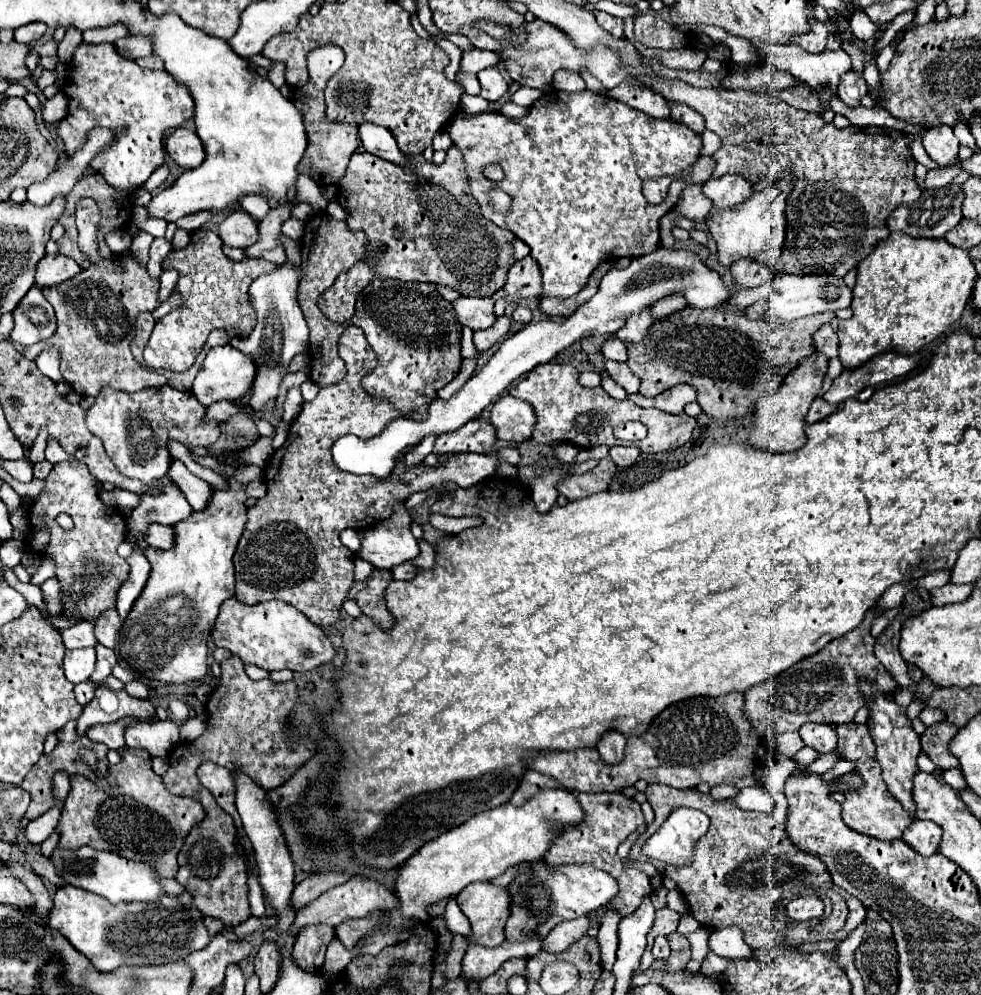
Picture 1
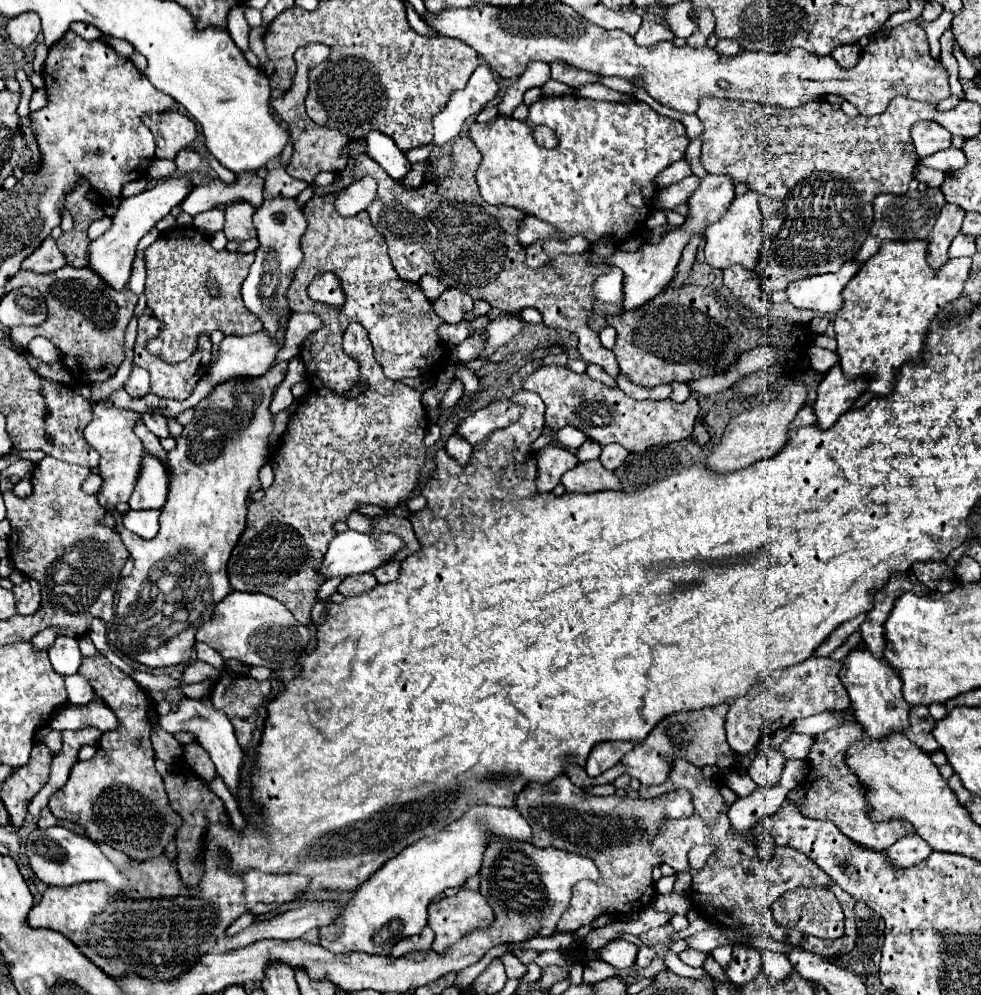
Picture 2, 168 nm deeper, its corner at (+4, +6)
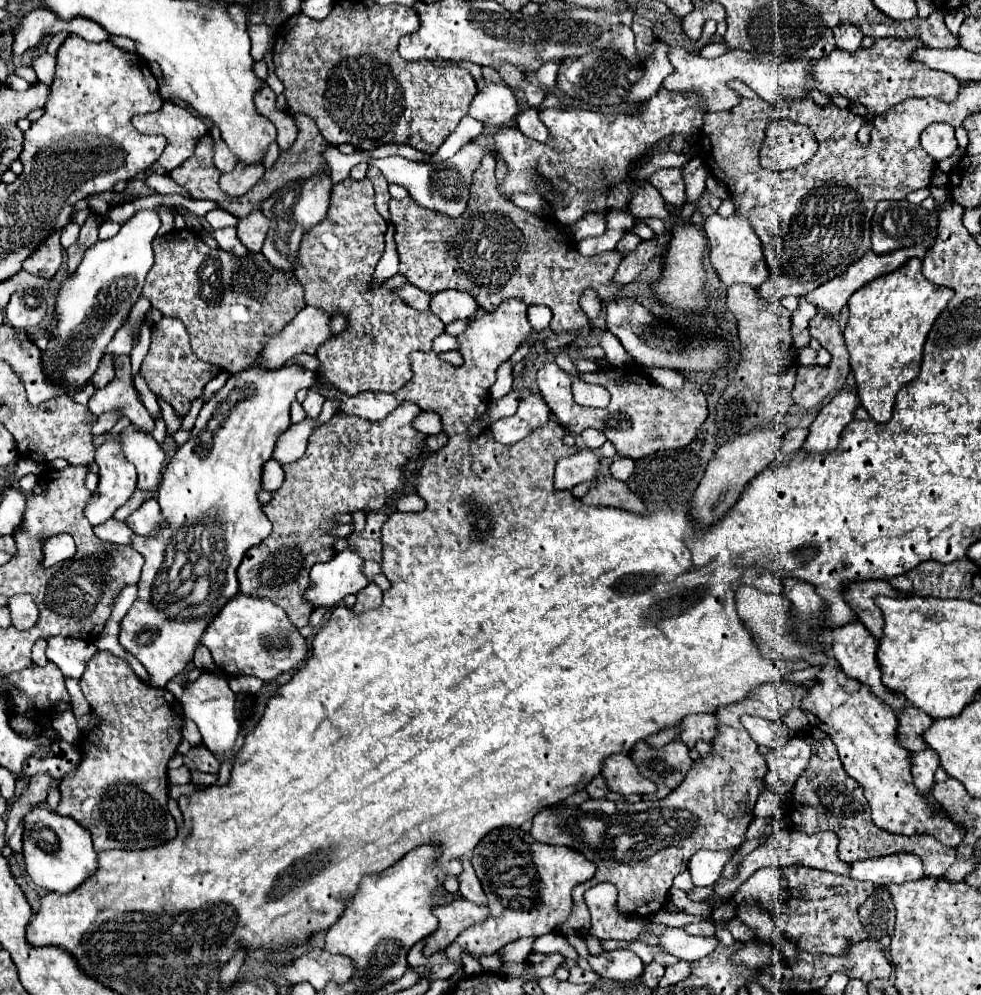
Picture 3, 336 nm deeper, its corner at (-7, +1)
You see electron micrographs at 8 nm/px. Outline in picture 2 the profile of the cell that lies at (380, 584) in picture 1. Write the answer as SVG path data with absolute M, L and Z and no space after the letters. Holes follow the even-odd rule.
M357 574L357 576L347 576L341 584L339 584L339 592L349 598L349 596L357 596L363 594L371 588L377 586L377 580L373 574Z

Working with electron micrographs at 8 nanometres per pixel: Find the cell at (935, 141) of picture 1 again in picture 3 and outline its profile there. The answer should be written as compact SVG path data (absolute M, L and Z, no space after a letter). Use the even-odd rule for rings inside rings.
M946 123L928 125L920 135L920 145L936 163L940 163L942 159L950 157L958 149L954 127Z

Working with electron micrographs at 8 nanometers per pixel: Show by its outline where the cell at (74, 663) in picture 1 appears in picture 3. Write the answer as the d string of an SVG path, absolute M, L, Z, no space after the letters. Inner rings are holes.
M50 637L46 657L58 665L64 677L80 679L86 663L96 653L96 645L90 641L66 639L66 637Z

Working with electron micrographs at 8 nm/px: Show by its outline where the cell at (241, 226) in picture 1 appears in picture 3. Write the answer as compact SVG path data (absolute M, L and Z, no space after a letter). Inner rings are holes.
M252 211L248 217L238 221L238 239L250 249L260 251L268 233L268 221L262 211Z

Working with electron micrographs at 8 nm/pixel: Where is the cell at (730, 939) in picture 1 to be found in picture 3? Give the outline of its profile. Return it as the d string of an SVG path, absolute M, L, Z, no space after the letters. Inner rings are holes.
M668 929L660 937L660 945L674 957L684 961L698 961L718 947L716 937L692 937L684 929Z

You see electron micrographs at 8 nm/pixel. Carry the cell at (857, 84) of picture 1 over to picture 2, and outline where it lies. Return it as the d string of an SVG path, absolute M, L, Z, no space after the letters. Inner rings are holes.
M841 44L841 46L837 46L833 52L831 52L831 56L839 62L839 66L843 66L843 68L853 68L855 64L857 64L857 60L859 60L859 54L861 54L861 48L859 48L859 44Z

